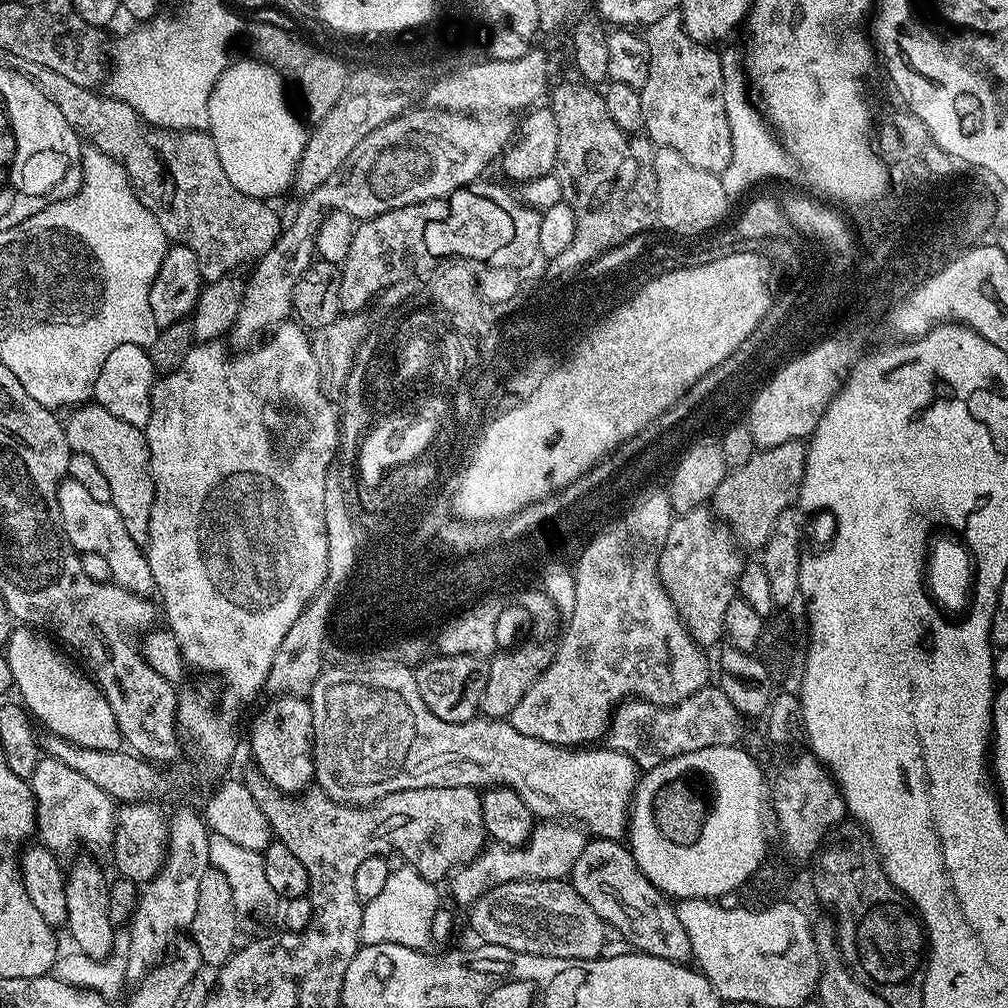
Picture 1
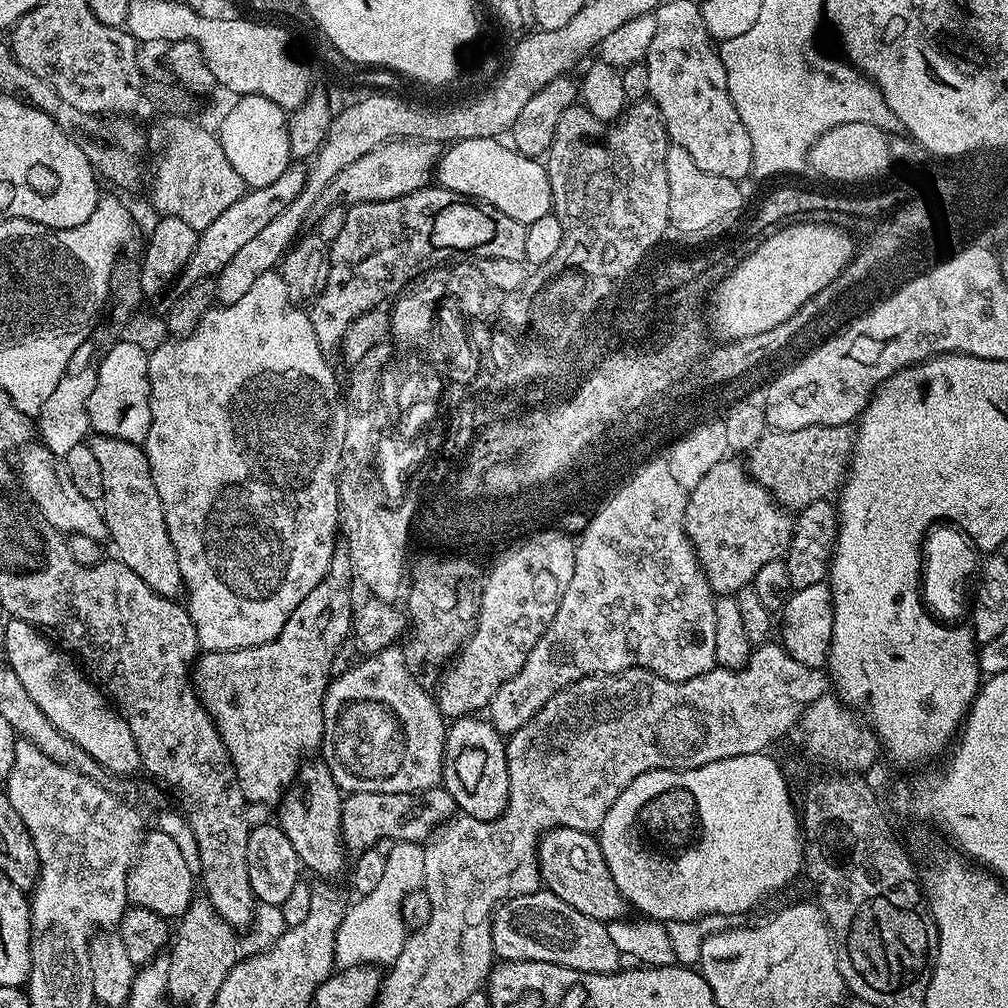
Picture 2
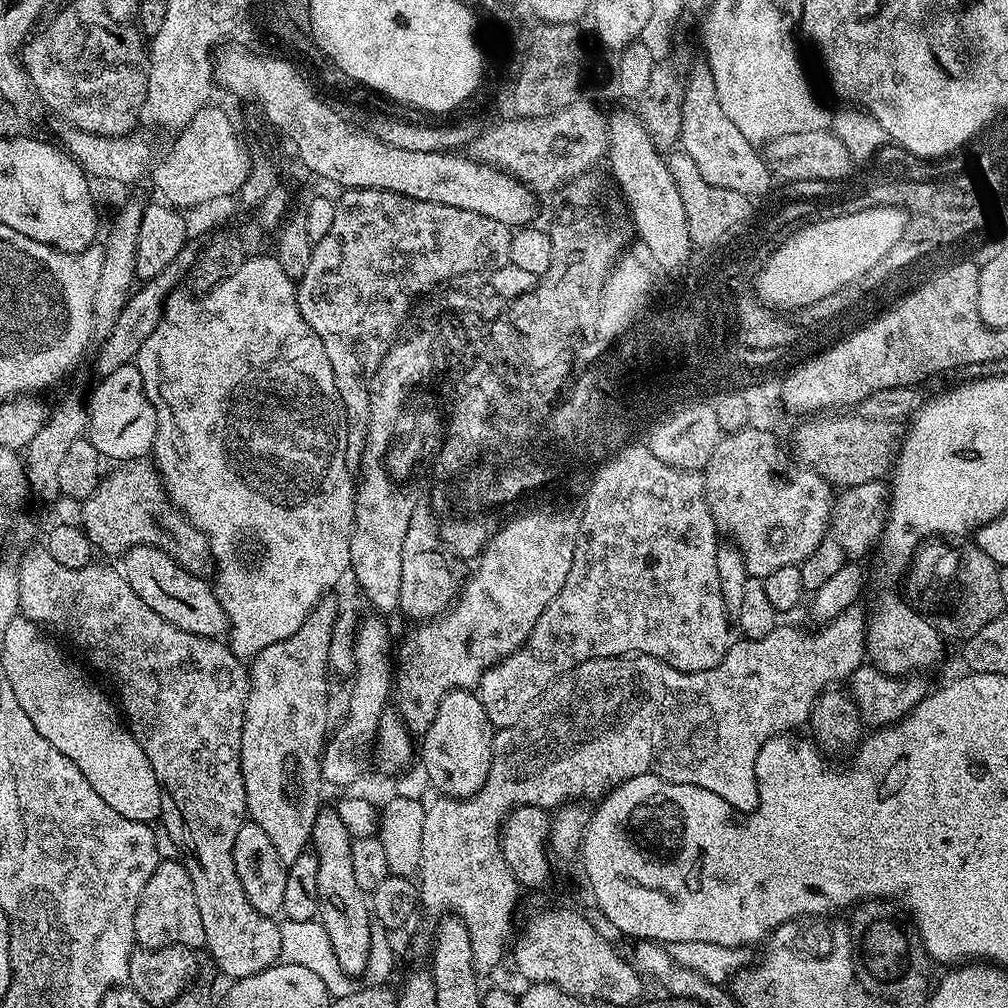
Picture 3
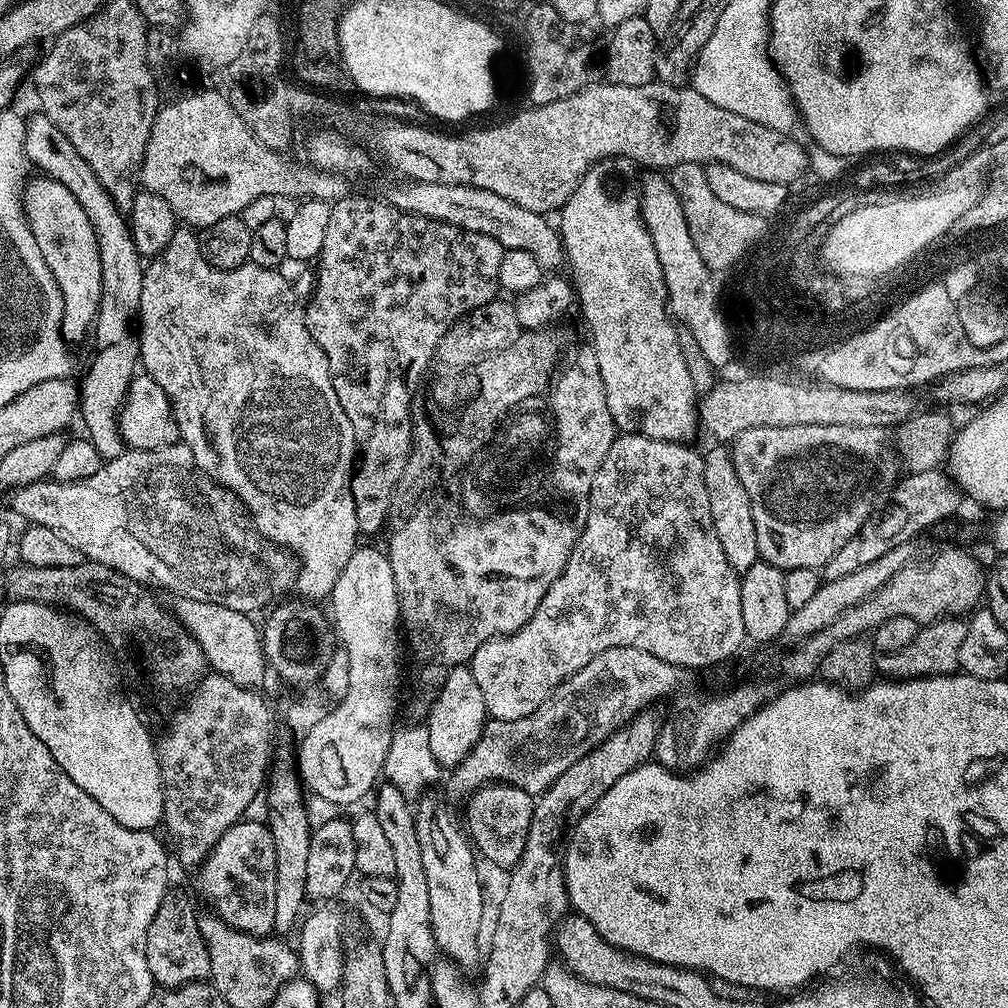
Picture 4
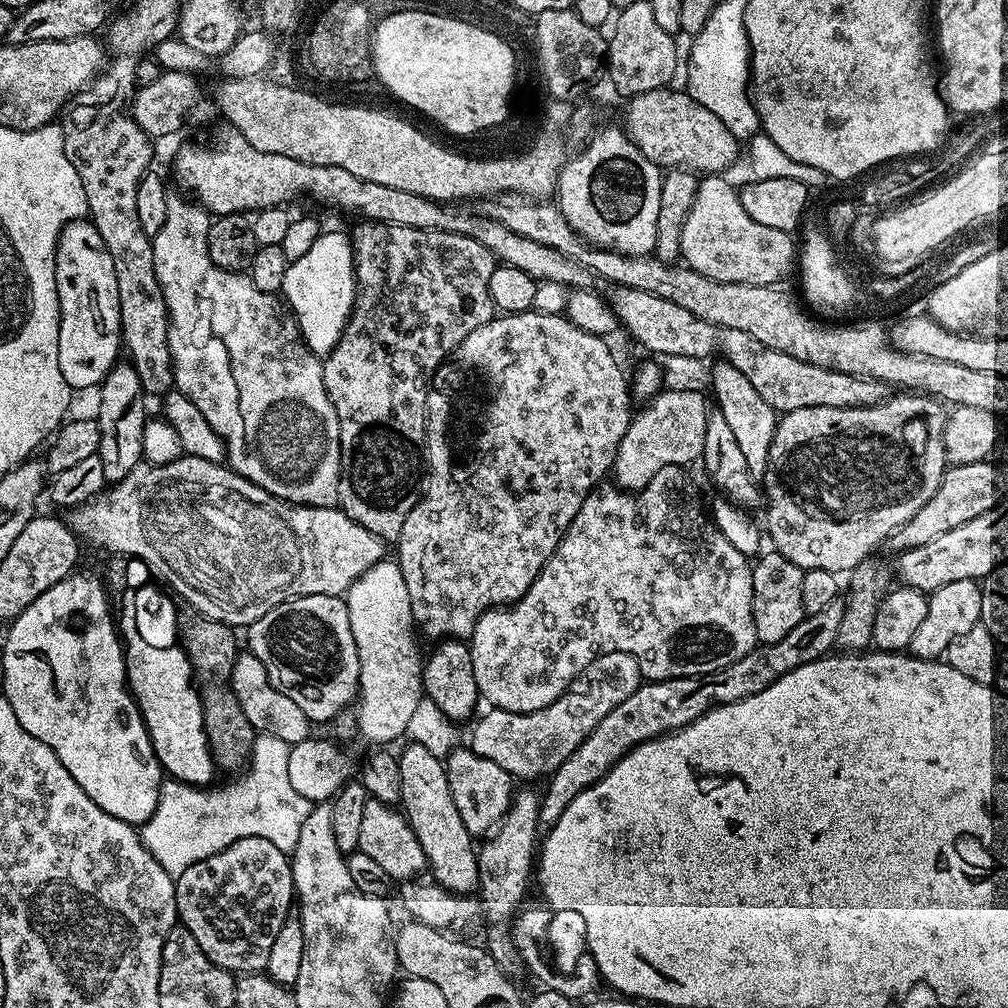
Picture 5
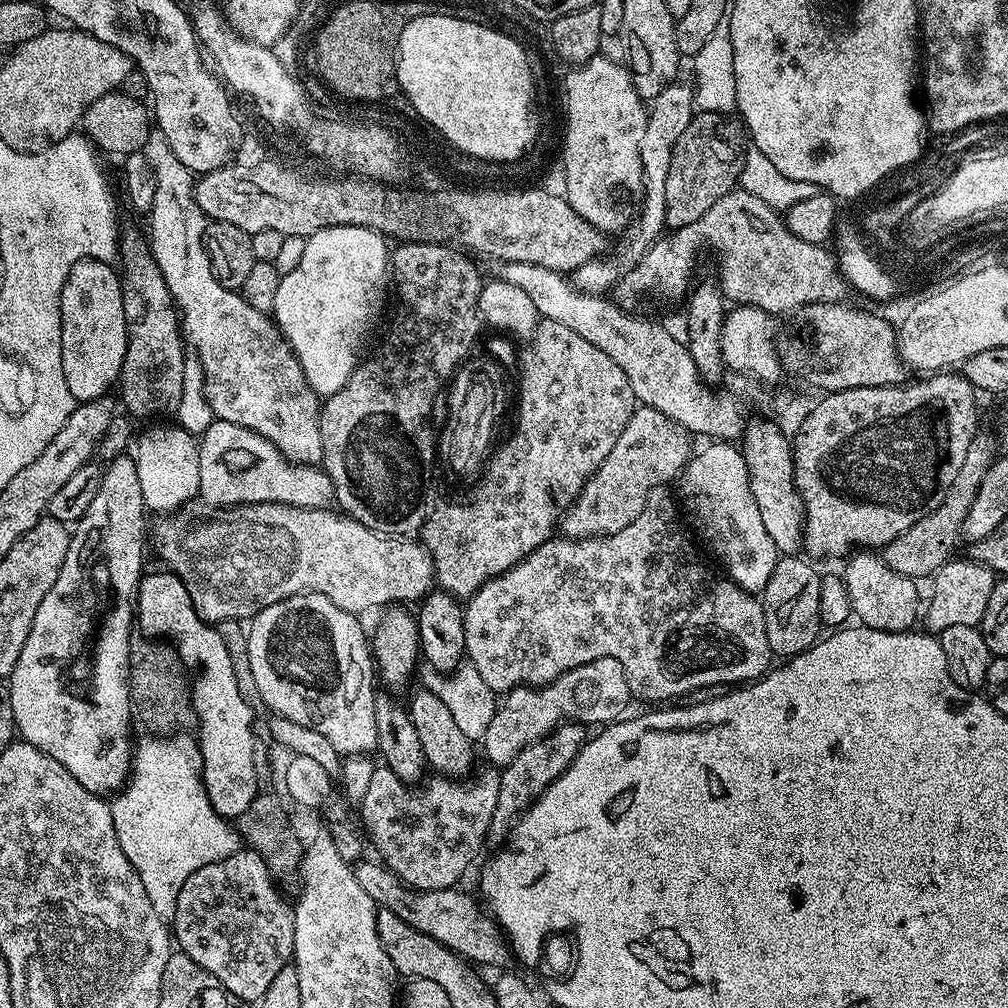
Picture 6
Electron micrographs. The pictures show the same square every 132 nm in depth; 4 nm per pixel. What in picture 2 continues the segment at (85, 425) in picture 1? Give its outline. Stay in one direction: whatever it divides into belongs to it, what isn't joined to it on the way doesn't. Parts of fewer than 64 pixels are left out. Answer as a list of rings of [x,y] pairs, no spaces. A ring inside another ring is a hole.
[[[99,434],[91,437],[90,446],[94,450],[94,458],[98,458],[98,467],[102,469],[102,511],[108,527],[108,540],[116,547],[115,559],[125,568],[134,570],[150,590],[168,600],[176,600],[184,592],[184,579],[182,570],[178,570],[178,554],[174,554],[174,542],[170,542],[170,530],[166,530],[162,498],[158,498],[158,490],[152,484],[152,467],[143,447]]]

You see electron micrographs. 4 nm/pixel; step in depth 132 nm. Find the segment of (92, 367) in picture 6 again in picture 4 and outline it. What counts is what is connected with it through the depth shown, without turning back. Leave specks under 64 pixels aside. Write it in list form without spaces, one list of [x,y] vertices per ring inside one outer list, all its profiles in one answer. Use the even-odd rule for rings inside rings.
[[[47,178],[29,179],[22,192],[24,217],[28,219],[30,230],[34,234],[34,242],[38,242],[38,250],[42,250],[42,258],[46,266],[50,266],[50,274],[54,274],[54,282],[60,287],[64,318],[61,332],[69,345],[75,346],[79,340],[89,339],[93,331],[96,316],[100,310],[102,298],[102,258],[98,258],[98,238],[94,234],[94,226],[90,226],[90,218],[86,218],[86,210],[78,206],[74,194],[62,186],[62,182],[54,182]]]

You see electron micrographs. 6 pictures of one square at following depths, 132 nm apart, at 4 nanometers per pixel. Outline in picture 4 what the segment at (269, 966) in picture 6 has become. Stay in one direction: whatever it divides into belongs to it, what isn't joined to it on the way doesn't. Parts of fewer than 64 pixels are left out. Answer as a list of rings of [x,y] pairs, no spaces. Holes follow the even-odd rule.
[[[242,819],[214,846],[214,850],[204,860],[198,869],[196,884],[200,887],[200,896],[212,903],[211,911],[225,920],[232,928],[239,932],[245,932],[251,936],[272,936],[274,932],[274,874],[276,863],[274,862],[274,838],[270,834],[267,823]]]

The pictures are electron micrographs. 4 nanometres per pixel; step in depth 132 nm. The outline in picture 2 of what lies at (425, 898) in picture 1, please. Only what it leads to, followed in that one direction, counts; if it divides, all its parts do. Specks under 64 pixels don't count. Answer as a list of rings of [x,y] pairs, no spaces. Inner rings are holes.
[[[398,840],[386,852],[386,870],[379,885],[370,894],[360,896],[357,904],[349,907],[342,926],[336,935],[336,962],[341,969],[359,968],[361,966],[390,966],[402,954],[402,946],[408,940],[410,932],[404,924],[403,904],[415,891],[424,887],[424,844],[415,844],[409,840]]]

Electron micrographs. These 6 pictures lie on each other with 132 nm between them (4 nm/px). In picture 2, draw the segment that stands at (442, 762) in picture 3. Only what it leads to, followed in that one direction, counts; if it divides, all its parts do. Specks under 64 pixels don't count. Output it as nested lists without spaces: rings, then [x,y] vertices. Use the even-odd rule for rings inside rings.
[[[479,715],[462,716],[447,725],[444,738],[442,787],[454,798],[463,815],[479,820],[497,820],[508,805],[510,774],[506,740],[495,726]]]

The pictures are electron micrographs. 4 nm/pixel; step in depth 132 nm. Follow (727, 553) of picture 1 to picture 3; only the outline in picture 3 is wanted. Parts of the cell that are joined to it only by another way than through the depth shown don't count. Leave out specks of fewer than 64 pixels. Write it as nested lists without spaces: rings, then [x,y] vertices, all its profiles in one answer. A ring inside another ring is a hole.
[[[747,426],[739,432],[732,432],[718,442],[710,462],[702,469],[706,486],[706,502],[712,511],[717,529],[724,532],[729,541],[741,552],[749,577],[763,578],[774,574],[778,566],[801,564],[814,550],[828,529],[828,520],[832,517],[834,488],[813,468],[797,462],[789,449],[776,441],[772,432],[764,428]]]

